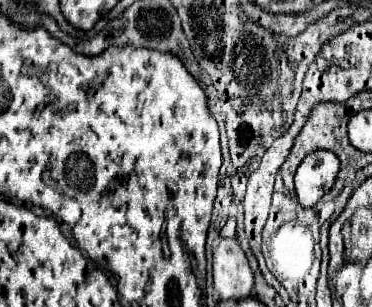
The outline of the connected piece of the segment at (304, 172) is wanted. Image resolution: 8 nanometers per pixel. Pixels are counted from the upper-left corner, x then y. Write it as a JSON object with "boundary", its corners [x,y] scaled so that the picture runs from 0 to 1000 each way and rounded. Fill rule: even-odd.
{"boundary":[[[849,489],[828,502],[796,560],[796,625],[817,678],[849,671],[849,658],[887,625],[914,554],[914,521],[882,489]]]}

